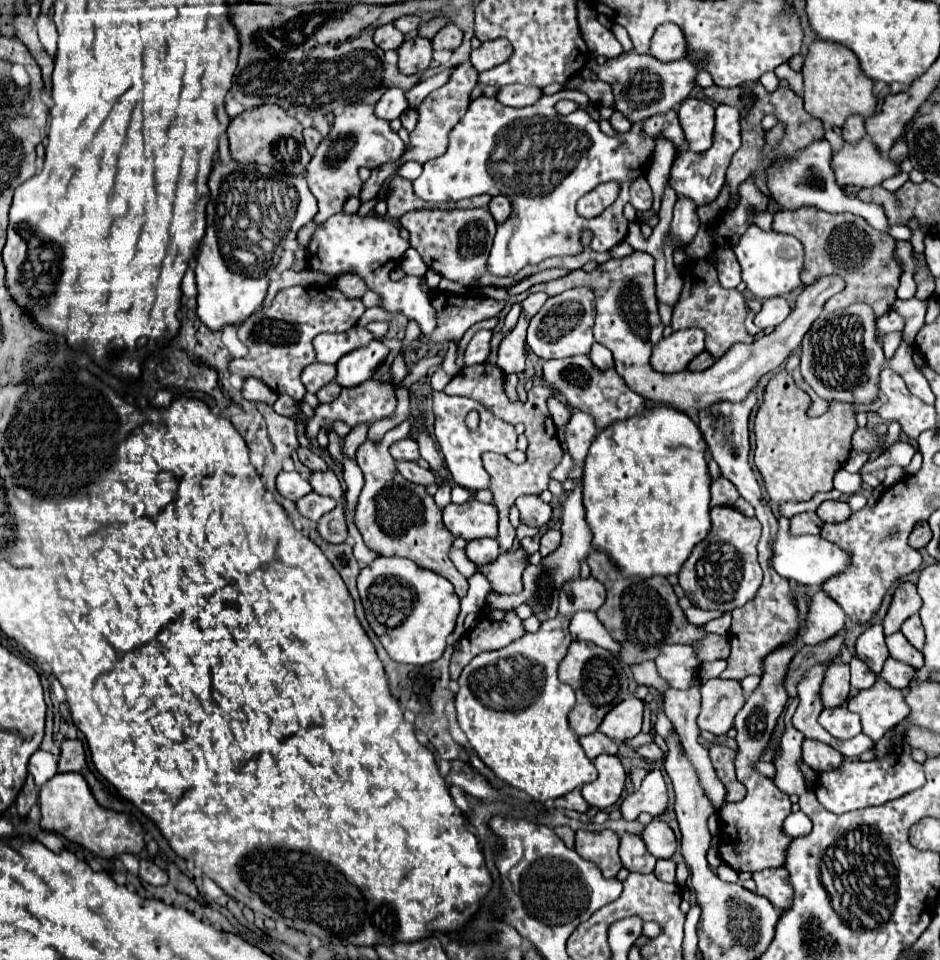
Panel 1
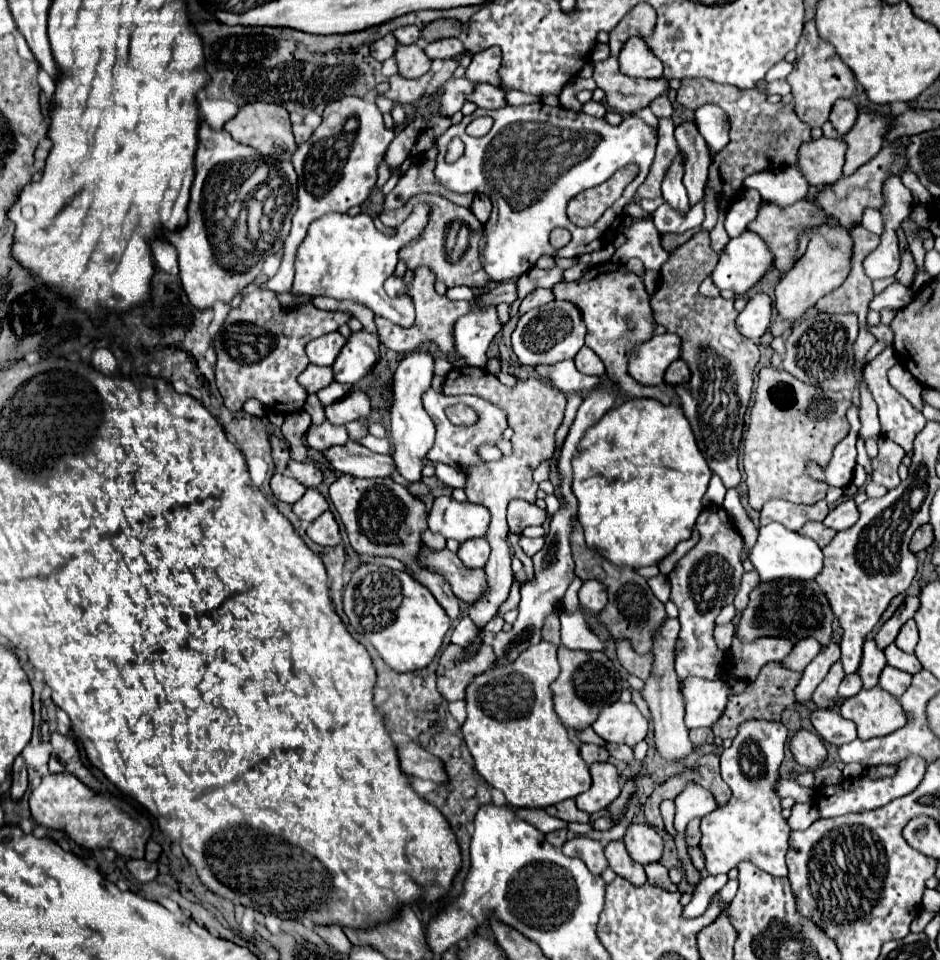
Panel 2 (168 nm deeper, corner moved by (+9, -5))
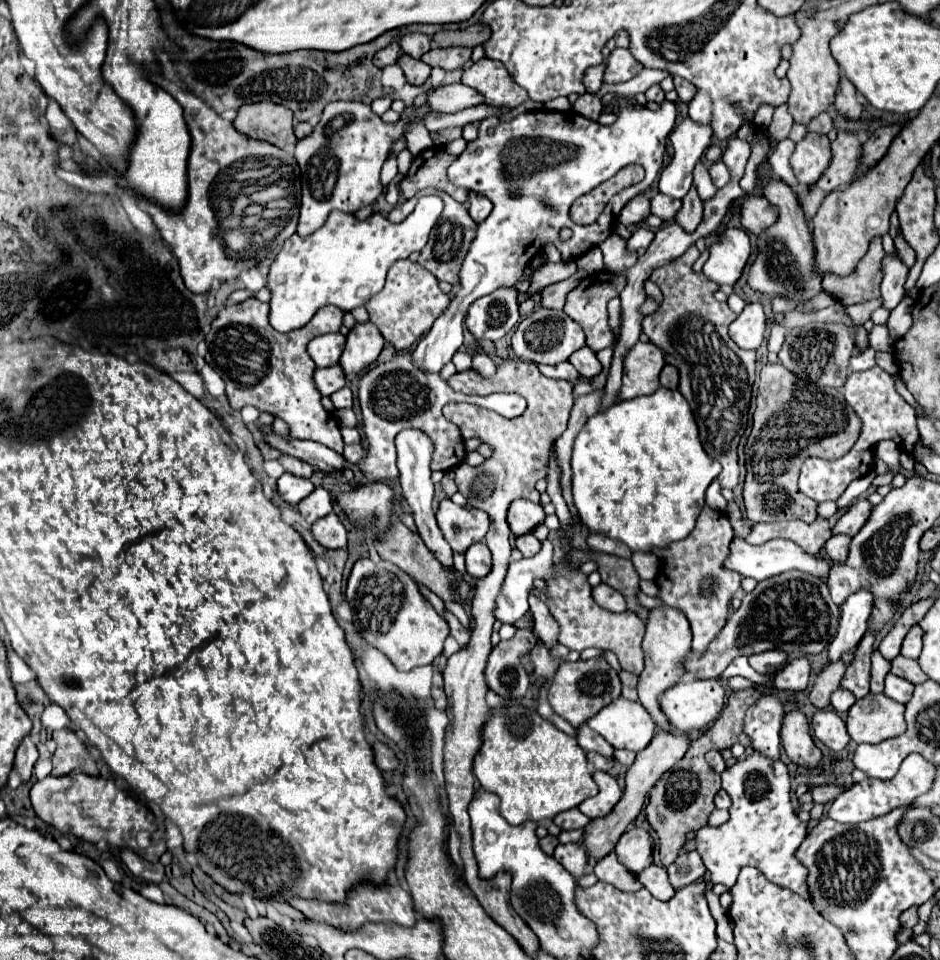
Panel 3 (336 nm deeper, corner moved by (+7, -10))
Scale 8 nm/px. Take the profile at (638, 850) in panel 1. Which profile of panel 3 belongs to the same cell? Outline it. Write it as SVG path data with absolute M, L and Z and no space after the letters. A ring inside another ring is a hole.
M609 853L603 861L597 861L593 873L595 873L595 877L597 877L599 881L611 883L611 885L617 887L619 891L639 891L639 889L643 887L643 885L635 879L635 875L631 875L631 873L617 861L617 855L615 855L615 853Z

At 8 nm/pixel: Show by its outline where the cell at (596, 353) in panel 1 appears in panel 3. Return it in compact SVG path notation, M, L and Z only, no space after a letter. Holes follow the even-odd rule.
M581 347L577 349L571 357L569 363L579 371L581 377L585 379L593 379L597 373L601 373L601 363L597 359L597 355L589 349L589 347Z

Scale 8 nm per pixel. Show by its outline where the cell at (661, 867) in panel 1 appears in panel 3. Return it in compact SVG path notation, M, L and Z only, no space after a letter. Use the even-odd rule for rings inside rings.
M649 865L641 873L637 873L637 879L659 901L669 901L675 895L675 889L671 887L671 883L667 879L665 867Z

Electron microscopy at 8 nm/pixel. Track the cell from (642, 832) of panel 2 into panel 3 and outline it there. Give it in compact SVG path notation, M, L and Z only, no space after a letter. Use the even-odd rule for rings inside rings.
M643 827L627 829L615 845L615 855L621 865L633 875L643 871L643 867L653 863L653 839Z

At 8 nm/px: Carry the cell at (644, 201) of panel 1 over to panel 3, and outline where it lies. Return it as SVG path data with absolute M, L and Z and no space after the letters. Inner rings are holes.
M657 193L651 199L651 213L661 217L665 223L673 221L675 215L679 213L679 209L681 209L681 199L673 199L673 197L667 197L663 193Z

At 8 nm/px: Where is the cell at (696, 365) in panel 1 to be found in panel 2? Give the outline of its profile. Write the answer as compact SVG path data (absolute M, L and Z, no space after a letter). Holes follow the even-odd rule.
M675 360L665 372L665 384L685 384L691 378L691 370L683 360Z

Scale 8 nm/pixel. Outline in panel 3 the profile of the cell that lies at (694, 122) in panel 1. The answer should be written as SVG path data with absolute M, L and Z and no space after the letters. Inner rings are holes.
M691 189L687 193L687 197L683 199L683 207L681 211L677 213L675 221L683 227L683 231L687 233L693 233L697 229L697 225L701 223L701 215L703 215L703 201L699 199L697 191Z

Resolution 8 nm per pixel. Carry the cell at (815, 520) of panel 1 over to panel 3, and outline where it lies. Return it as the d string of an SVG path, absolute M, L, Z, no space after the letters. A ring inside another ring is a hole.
M833 535L829 541L827 541L827 553L829 557L835 561L835 563L841 563L847 559L849 555L849 543L851 543L851 537L849 535Z

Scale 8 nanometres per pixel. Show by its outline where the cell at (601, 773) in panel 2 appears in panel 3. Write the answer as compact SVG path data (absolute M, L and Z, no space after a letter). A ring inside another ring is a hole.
M595 771L595 773L593 773L593 779L595 779L595 783L599 785L599 793L597 793L595 797L585 799L585 801L579 805L581 813L587 815L589 819L605 817L605 815L617 805L617 801L621 799L621 789L619 789L617 781L615 781L609 773Z

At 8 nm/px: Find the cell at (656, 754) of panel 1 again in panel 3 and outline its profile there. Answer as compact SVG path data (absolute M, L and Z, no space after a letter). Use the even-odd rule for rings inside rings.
M587 725L577 727L575 731L577 731L575 739L577 739L581 749L585 749L585 751L599 751L601 755L613 755L613 747L609 747L609 743L599 733L591 731Z

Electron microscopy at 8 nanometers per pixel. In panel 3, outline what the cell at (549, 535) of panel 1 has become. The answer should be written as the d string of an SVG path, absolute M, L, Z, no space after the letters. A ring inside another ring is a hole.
M527 533L527 535L519 537L515 545L517 545L517 549L523 553L523 557L533 557L533 555L539 551L539 547L541 547L539 539L537 539L533 533Z

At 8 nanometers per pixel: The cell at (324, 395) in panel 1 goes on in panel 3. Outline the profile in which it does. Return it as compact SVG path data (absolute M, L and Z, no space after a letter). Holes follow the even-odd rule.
M343 387L343 389L339 389L335 395L331 395L331 401L333 401L335 409L345 409L345 407L351 407L351 405L353 405L351 389L349 389L349 387Z

